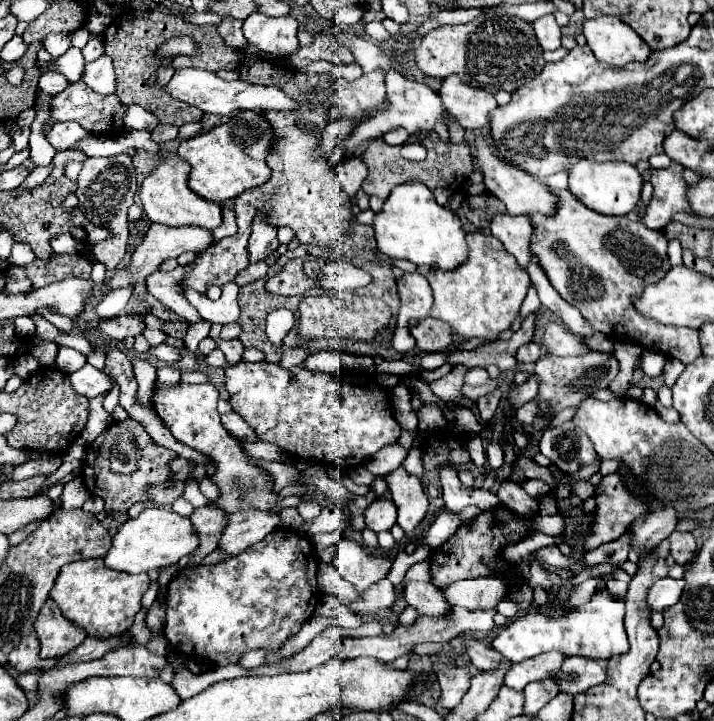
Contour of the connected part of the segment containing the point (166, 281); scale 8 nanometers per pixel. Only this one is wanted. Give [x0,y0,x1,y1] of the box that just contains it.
[147,266,201,324]

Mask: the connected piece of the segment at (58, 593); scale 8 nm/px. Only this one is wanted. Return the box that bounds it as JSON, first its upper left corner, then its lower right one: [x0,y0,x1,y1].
[51,558,149,638]

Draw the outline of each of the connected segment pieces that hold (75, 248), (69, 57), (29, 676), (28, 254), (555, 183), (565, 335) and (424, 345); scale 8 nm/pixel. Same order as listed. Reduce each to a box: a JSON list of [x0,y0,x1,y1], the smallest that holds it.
[[55,234,87,254],[41,48,85,84],[16,669,51,693],[9,244,33,266],[547,172,568,189],[543,322,589,356],[411,318,453,352]]

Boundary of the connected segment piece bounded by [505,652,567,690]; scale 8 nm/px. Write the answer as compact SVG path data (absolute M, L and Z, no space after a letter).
M545 652L533 660L513 664L505 674L505 684L513 690L523 690L529 682L551 678L561 670L565 658L567 656L561 656L561 652Z

